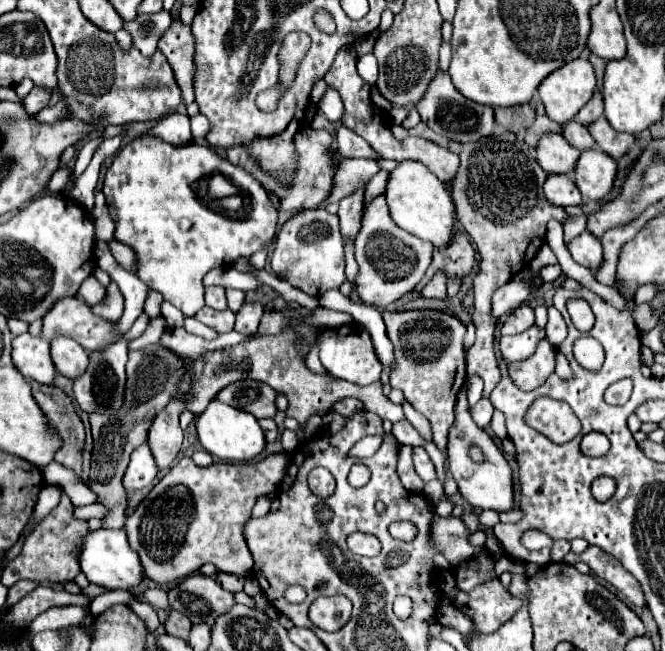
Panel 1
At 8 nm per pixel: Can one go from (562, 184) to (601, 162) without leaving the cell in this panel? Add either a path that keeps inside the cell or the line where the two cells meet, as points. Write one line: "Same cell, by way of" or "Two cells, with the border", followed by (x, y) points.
Two cells, with the border (571, 173), (574, 178), (575, 185), (579, 188), (579, 191), (581, 192), (581, 195), (584, 197), (585, 201)

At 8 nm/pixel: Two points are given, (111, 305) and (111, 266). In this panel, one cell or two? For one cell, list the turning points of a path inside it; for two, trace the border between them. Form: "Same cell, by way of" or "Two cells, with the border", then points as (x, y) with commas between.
Two cells, with the border (112, 280), (115, 283), (117, 283), (124, 297), (124, 312), (122, 312), (122, 317), (117, 322)

